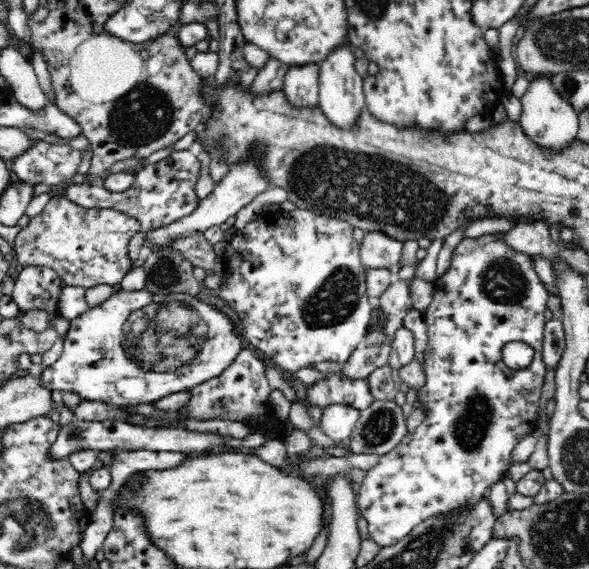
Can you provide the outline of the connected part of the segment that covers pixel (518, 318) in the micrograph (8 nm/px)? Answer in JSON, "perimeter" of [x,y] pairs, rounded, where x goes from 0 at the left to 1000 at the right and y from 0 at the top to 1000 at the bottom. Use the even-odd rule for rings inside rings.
{"perimeter":[[[844,408],[822,411],[810,418],[786,418],[771,438],[761,478],[735,496],[737,522],[733,533],[720,548],[720,561],[727,573],[727,610],[723,612],[722,638],[718,640],[722,671],[716,682],[708,687],[706,707],[701,708],[701,717],[722,714],[727,719],[727,726],[716,745],[703,756],[703,761],[686,768],[676,779],[676,784],[671,784],[662,794],[643,801],[640,817],[621,828],[618,844],[604,856],[604,886],[610,893],[610,903],[625,917],[626,944],[649,961],[672,956],[676,949],[693,942],[710,921],[723,912],[750,907],[750,903],[761,903],[761,900],[771,900],[771,896],[784,900],[791,889],[812,886],[818,875],[829,872],[832,854],[839,847],[849,847],[849,840],[862,831],[862,824],[871,815],[869,794],[876,780],[890,766],[913,754],[915,729],[912,722],[915,721],[913,712],[917,710],[920,678],[924,678],[924,659],[929,654],[927,641],[920,634],[922,580],[927,571],[924,550],[930,543],[929,529],[934,524],[934,517],[917,494],[910,476],[907,476],[903,450],[888,443],[876,443],[871,436],[861,432],[854,424],[856,409]],[[871,599],[890,601],[907,615],[903,638],[893,647],[873,650],[854,636],[852,615],[859,605]]]}

